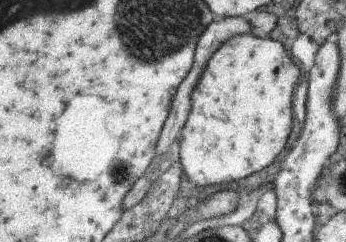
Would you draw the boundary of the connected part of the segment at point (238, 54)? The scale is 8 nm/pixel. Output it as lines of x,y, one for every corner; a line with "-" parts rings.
249,32
229,37
227,40
219,43
218,47
209,55
197,82
190,90
188,113
183,126
180,128
177,142
171,156
179,161
179,164
181,164
180,169
183,174
187,176
187,180
189,180
193,186
210,187
217,186
217,184
229,184
229,182
233,182
233,180
245,178
245,176
249,176
249,174
253,174
253,172
257,172
257,170
261,170
268,164
271,164
271,162
275,160
277,154
281,152
291,128
292,92
293,87
299,80
299,76
300,71
298,67
291,62
282,44
279,41
270,39
269,36
256,37

